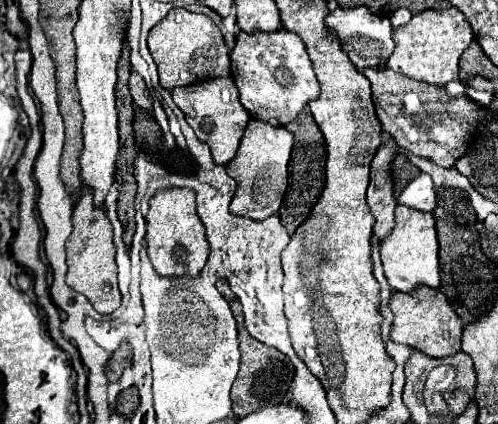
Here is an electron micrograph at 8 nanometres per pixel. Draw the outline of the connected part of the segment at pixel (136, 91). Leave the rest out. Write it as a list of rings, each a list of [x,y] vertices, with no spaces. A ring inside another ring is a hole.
[[[131,71],[131,77],[129,77],[129,91],[131,91],[133,101],[135,101],[141,109],[151,111],[151,97],[149,97],[149,91],[147,91],[147,87],[145,87],[143,77],[141,77],[137,71]]]

